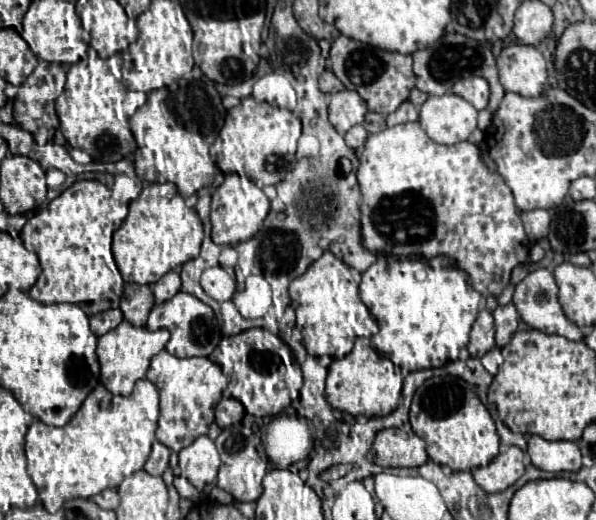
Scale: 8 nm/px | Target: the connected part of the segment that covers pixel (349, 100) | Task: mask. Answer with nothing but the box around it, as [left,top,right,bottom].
[329,89,367,135]

